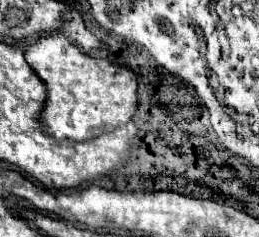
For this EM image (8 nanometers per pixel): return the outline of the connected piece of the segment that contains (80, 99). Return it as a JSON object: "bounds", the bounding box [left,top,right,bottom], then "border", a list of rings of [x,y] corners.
{"bounds":[25,35,137,141],"border":[[[47,35],[41,37],[35,45],[25,49],[25,61],[35,71],[35,75],[45,83],[47,87],[47,99],[45,107],[41,111],[41,125],[43,131],[55,139],[71,139],[71,141],[89,141],[103,133],[109,133],[117,129],[119,125],[127,123],[133,113],[137,111],[137,77],[133,71],[125,67],[115,67],[107,59],[95,59],[77,49],[75,43],[71,43],[65,35]]]}

